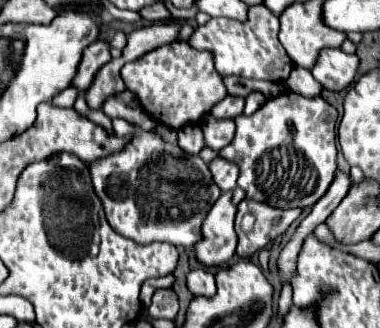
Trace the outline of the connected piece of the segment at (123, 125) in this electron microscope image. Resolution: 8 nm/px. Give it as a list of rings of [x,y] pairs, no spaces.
[[[112,119],[112,125],[114,125],[114,135],[116,137],[124,137],[128,133],[136,133],[138,127],[126,119]]]

